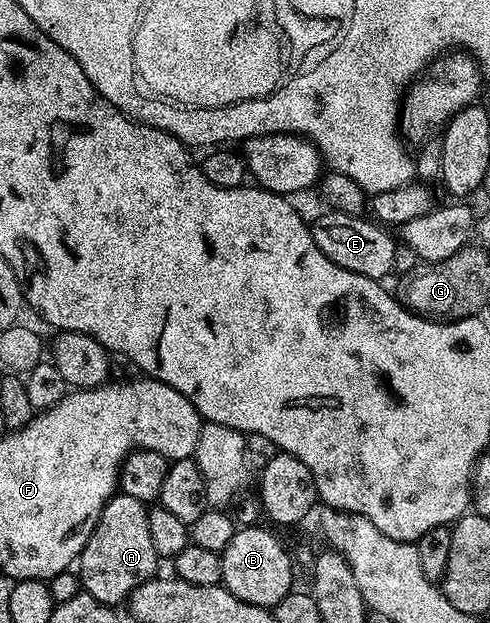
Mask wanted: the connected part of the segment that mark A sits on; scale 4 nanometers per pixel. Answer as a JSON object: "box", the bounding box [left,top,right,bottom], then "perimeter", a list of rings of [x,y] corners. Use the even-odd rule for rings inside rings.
{"box":[79,494,159,606],"perimeter":[[[114,494],[87,546],[79,557],[79,575],[82,589],[90,592],[99,602],[110,606],[124,605],[134,590],[158,575],[159,557],[151,542],[149,508],[139,498]]]}

